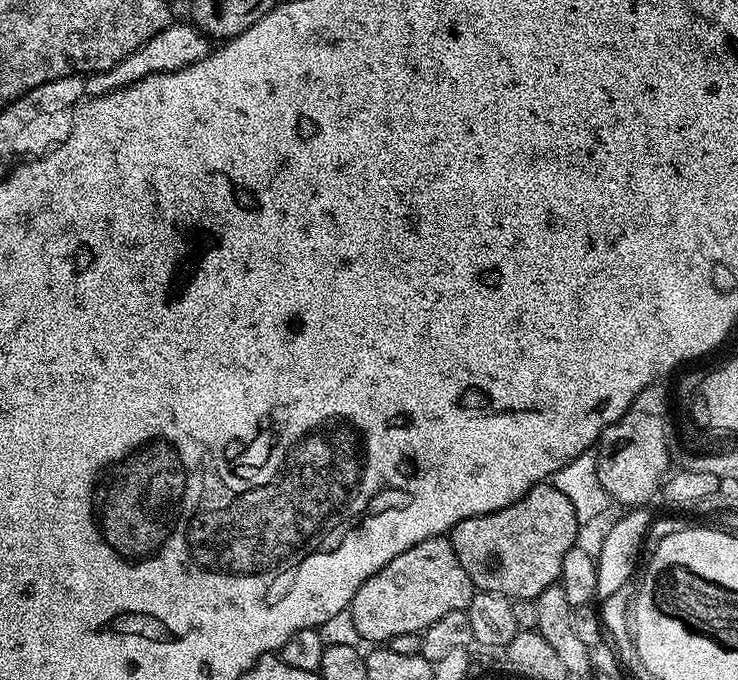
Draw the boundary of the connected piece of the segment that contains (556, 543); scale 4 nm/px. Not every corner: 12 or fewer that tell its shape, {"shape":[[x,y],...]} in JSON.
{"shape":[[555,483],[458,522],[473,589],[535,600],[582,522]]}

